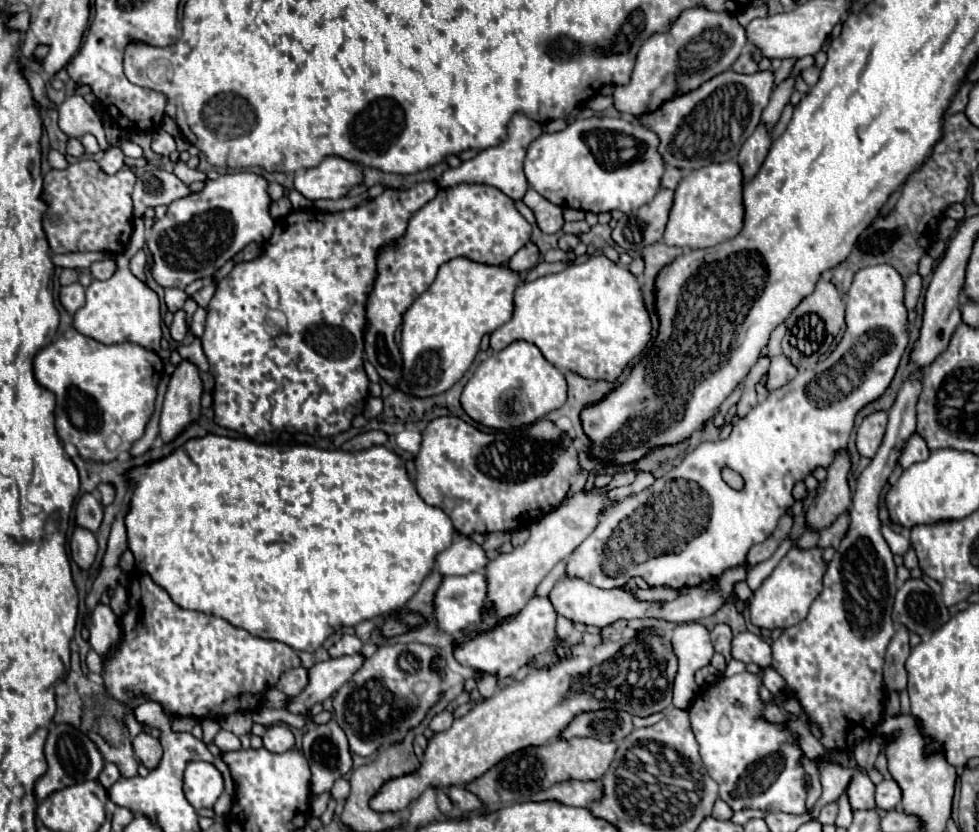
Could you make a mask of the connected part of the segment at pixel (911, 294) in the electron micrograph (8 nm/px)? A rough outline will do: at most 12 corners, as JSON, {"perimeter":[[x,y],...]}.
{"perimeter":[[921,277],[905,281],[905,307],[913,311],[921,293]]}

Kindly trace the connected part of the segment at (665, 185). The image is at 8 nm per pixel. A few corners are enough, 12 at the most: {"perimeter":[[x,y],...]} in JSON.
{"perimeter":[[667,167],[661,189],[675,189],[681,171]]}

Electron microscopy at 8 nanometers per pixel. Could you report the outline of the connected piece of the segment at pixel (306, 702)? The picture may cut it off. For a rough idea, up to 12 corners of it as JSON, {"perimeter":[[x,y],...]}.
{"perimeter":[[361,655],[309,667],[305,689],[287,697],[287,709],[305,715],[347,683]]}

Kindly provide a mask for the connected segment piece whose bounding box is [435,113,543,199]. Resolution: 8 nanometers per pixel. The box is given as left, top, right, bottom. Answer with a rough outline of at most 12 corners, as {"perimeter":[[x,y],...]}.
{"perimeter":[[515,113],[505,143],[447,169],[435,183],[485,183],[523,199],[529,143],[543,129]]}

